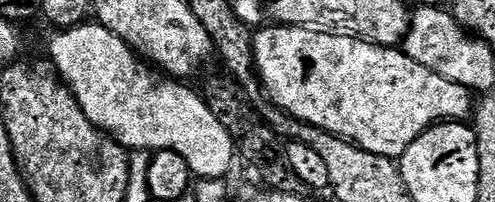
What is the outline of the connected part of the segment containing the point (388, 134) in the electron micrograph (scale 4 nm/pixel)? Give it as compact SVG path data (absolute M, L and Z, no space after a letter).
M271 26L257 30L252 37L256 74L260 76L265 96L287 115L329 131L339 139L348 139L370 153L399 160L422 133L437 123L464 121L473 114L473 92L454 81L446 81L446 77L438 77L426 65L418 65L402 49L370 45L310 27Z

